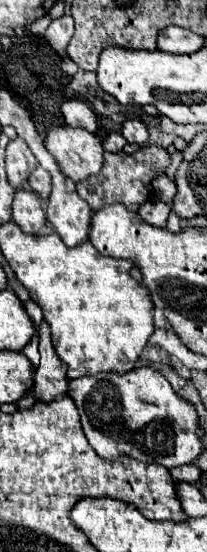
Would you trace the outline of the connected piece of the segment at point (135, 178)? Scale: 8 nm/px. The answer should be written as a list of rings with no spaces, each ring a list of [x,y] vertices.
[[[156,144],[140,146],[138,152],[134,152],[132,156],[124,154],[124,152],[118,152],[118,154],[106,152],[104,154],[104,166],[102,166],[102,170],[98,174],[94,174],[94,176],[78,182],[76,190],[90,204],[90,208],[94,212],[102,210],[108,204],[124,204],[128,210],[136,212],[138,206],[142,202],[150,200],[150,196],[154,194],[152,180],[156,176],[164,174],[168,166],[170,166],[170,154],[166,149]]]

